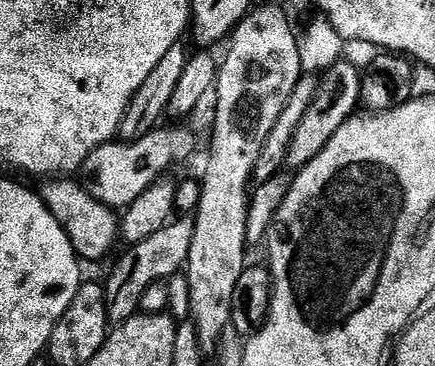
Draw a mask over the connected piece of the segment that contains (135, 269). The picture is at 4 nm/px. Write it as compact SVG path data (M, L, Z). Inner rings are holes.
M175 222L141 237L142 240L137 246L130 247L121 256L116 271L109 276L108 286L106 285L108 316L113 323L119 324L125 322L127 318L131 318L134 313L133 307L140 303L143 293L154 282L168 280L171 274L176 274L179 270L181 273L185 269L192 243L193 227L189 223L187 226L184 222Z

